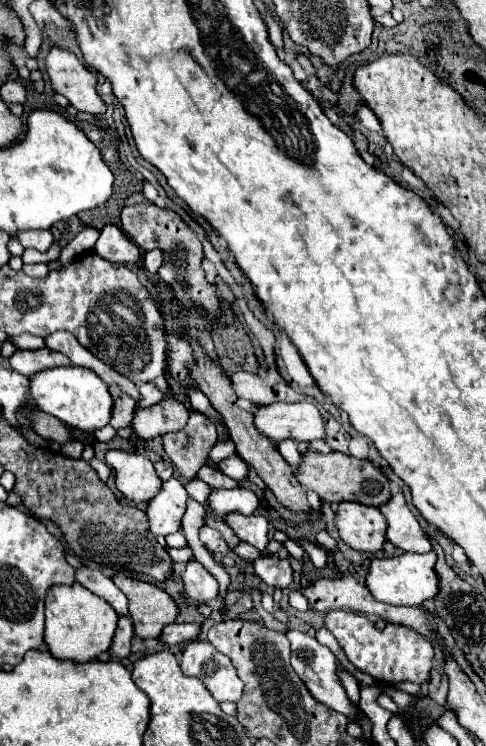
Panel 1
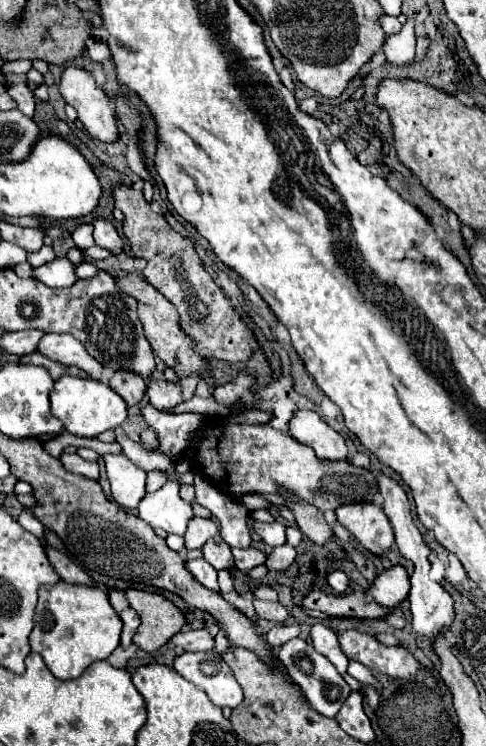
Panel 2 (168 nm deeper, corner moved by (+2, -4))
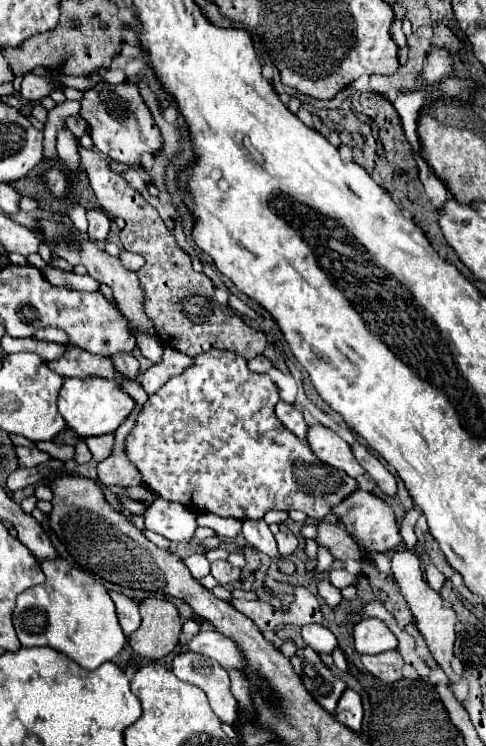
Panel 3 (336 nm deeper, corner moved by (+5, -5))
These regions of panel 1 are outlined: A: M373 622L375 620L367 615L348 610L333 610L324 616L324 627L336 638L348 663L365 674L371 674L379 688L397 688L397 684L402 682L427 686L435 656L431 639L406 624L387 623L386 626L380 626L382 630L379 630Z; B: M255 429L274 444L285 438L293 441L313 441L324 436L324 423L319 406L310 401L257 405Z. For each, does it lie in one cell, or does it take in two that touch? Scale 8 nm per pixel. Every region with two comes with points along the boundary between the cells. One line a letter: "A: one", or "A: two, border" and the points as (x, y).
A: one
B: one

